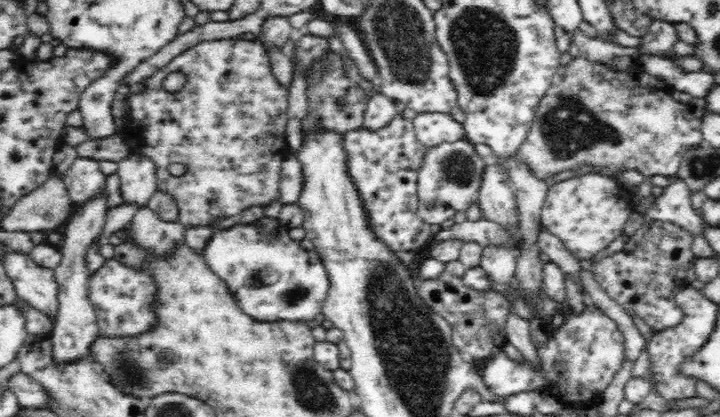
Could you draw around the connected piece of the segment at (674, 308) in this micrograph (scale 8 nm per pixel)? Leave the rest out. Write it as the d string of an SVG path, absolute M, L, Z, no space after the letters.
M652 219L635 236L628 237L622 250L616 250L611 256L592 264L594 278L628 314L638 314L654 330L676 326L684 318L684 309L675 299L683 286L678 282L660 280L686 278L686 272L696 258L692 250L692 240L693 234L674 222Z

